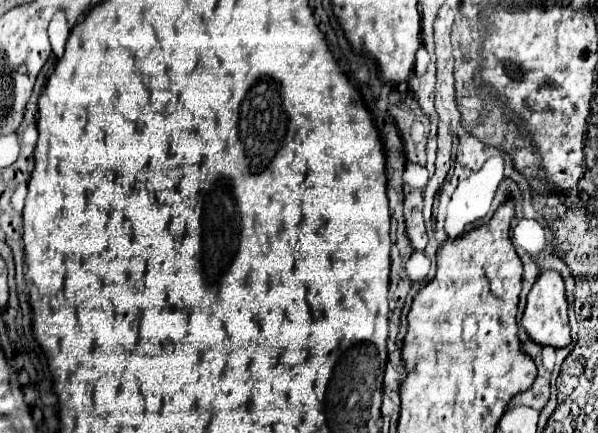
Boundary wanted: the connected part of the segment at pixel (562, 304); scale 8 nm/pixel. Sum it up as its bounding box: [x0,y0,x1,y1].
[521,271,571,349]

